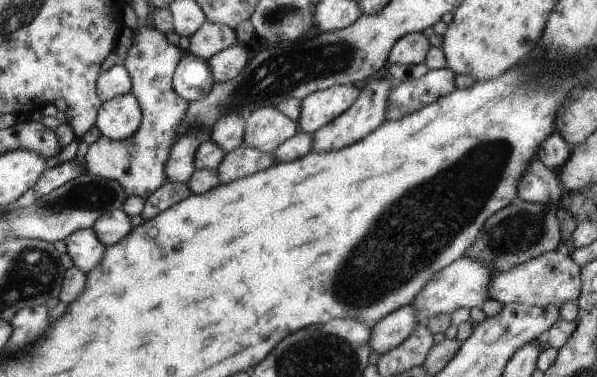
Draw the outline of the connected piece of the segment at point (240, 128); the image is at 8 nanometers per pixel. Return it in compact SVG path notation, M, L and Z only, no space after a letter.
M234 112L222 114L212 126L211 140L216 142L224 152L237 150L244 143L245 115Z

